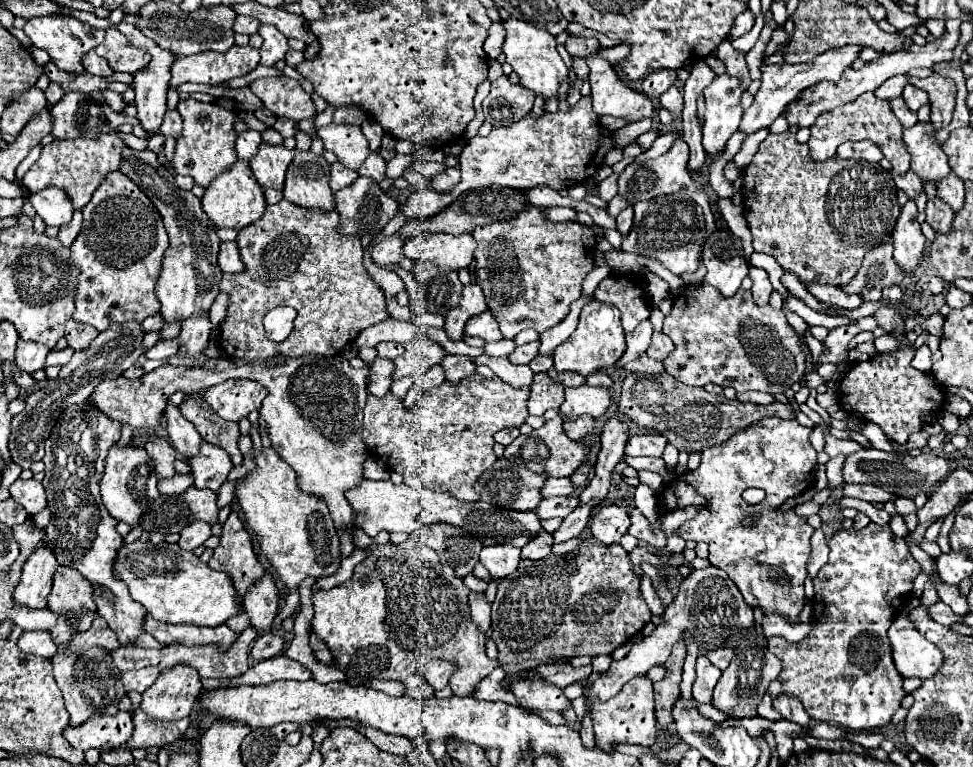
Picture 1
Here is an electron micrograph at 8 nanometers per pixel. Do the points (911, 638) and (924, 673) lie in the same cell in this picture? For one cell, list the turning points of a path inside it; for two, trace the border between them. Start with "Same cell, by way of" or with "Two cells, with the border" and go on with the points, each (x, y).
Same cell, by way of (919, 656)

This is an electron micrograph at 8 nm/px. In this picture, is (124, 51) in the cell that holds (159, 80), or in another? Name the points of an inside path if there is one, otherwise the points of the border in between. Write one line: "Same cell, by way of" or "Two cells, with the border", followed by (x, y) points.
Two cells, with the border (114, 25), (135, 47), (149, 52), (151, 56), (151, 62), (147, 67), (134, 75)

